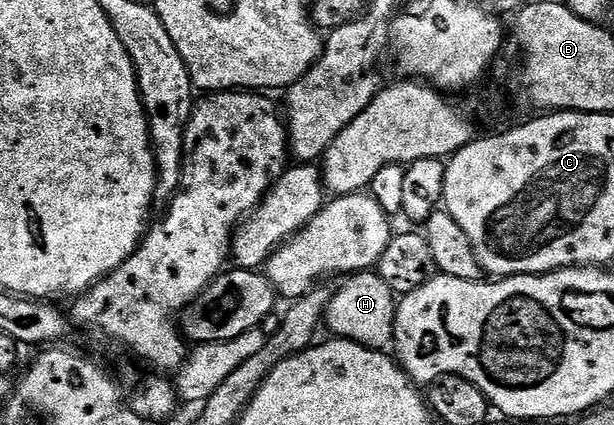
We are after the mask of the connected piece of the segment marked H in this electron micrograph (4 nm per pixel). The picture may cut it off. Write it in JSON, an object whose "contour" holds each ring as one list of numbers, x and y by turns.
{"contour":[[377,272,352,274,338,291,332,293,327,302,325,322,336,338,348,338,371,350,386,351,392,345,395,336,395,308,397,295,391,291,389,284,381,280]]}

